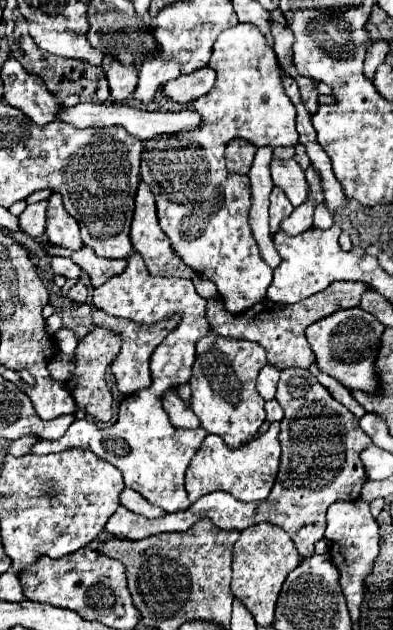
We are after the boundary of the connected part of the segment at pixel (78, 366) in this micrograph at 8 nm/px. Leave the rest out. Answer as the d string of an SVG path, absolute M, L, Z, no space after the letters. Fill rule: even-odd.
M95 327L91 333L87 333L85 337L79 339L75 353L73 353L75 371L73 371L73 377L65 383L71 397L75 399L77 411L83 411L87 417L91 417L93 421L99 421L99 423L107 423L111 419L113 397L111 397L111 391L107 389L107 383L105 383L105 371L113 363L113 359L119 355L119 347L121 347L119 333L109 331L105 327Z

